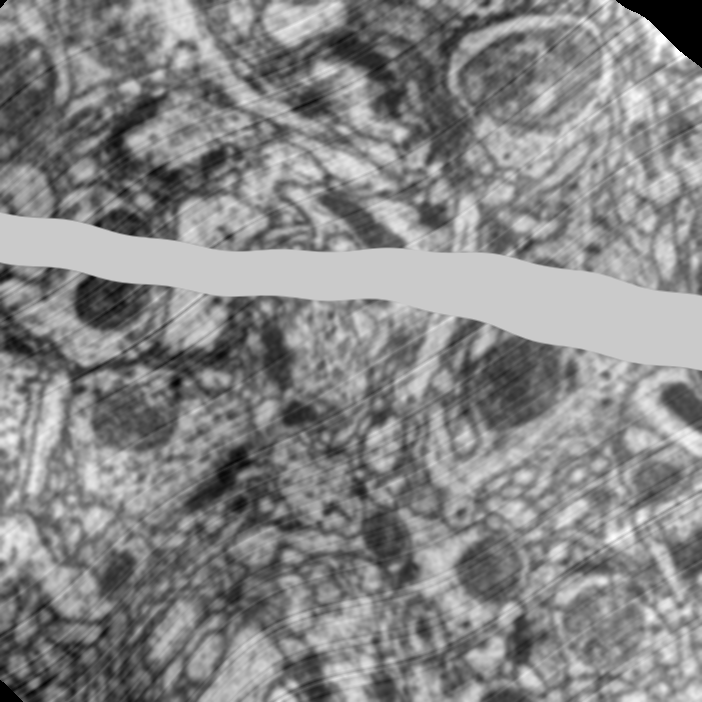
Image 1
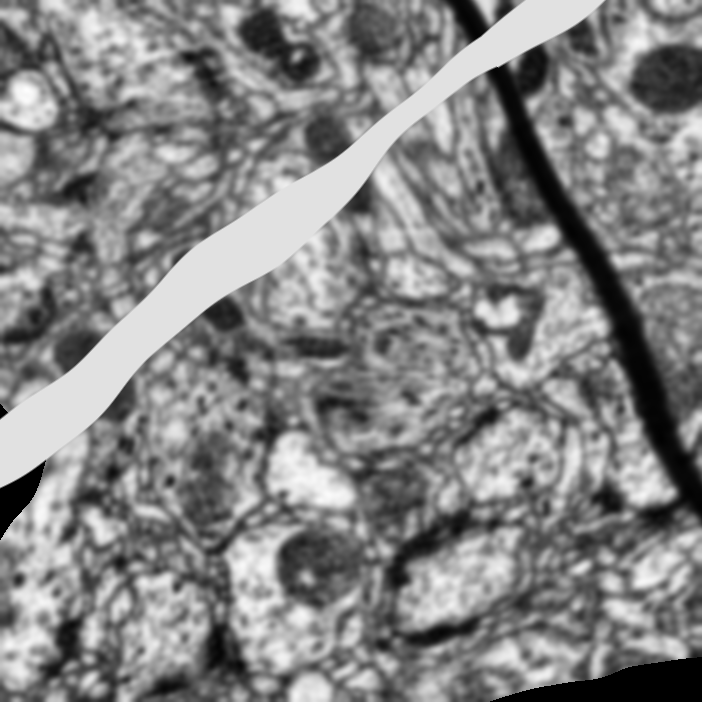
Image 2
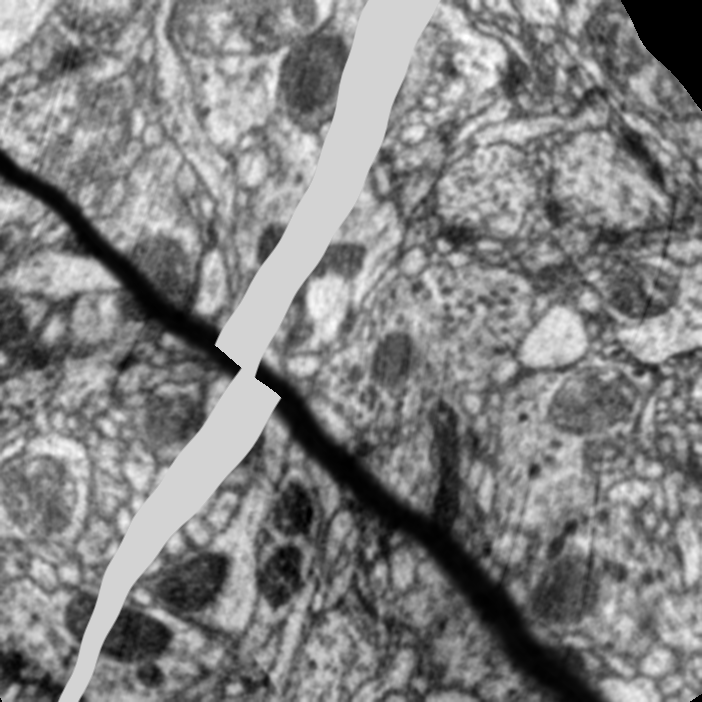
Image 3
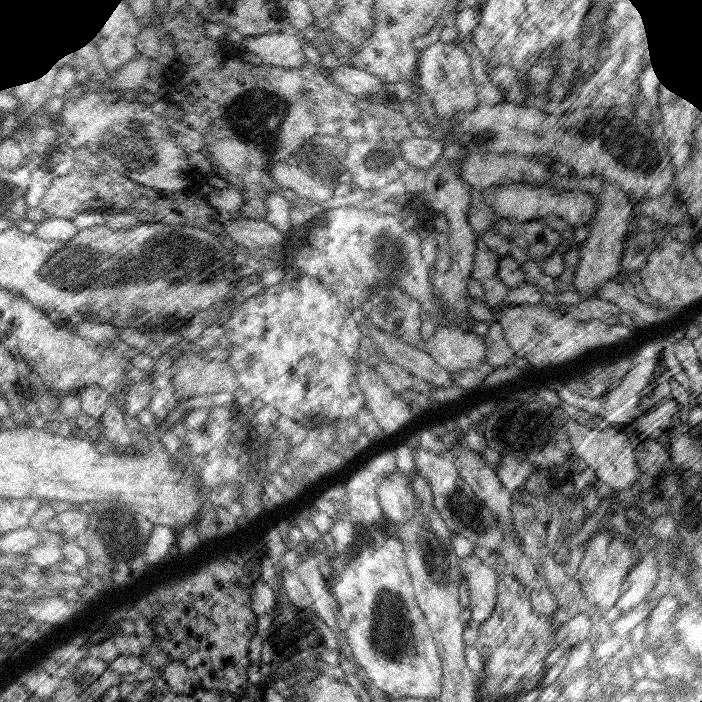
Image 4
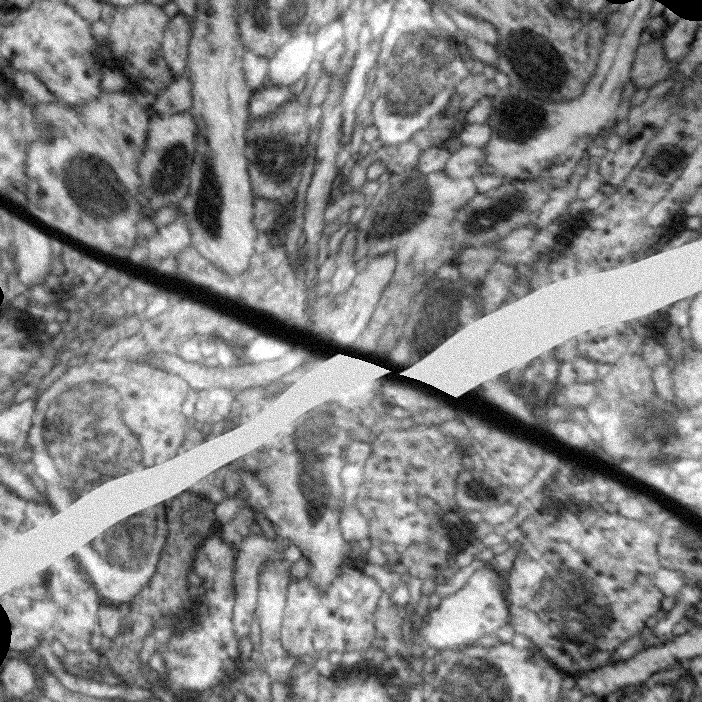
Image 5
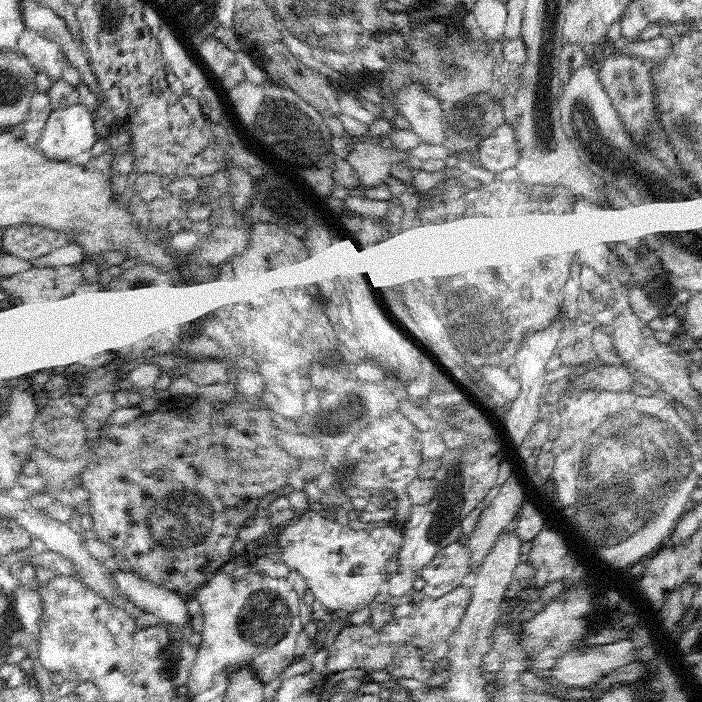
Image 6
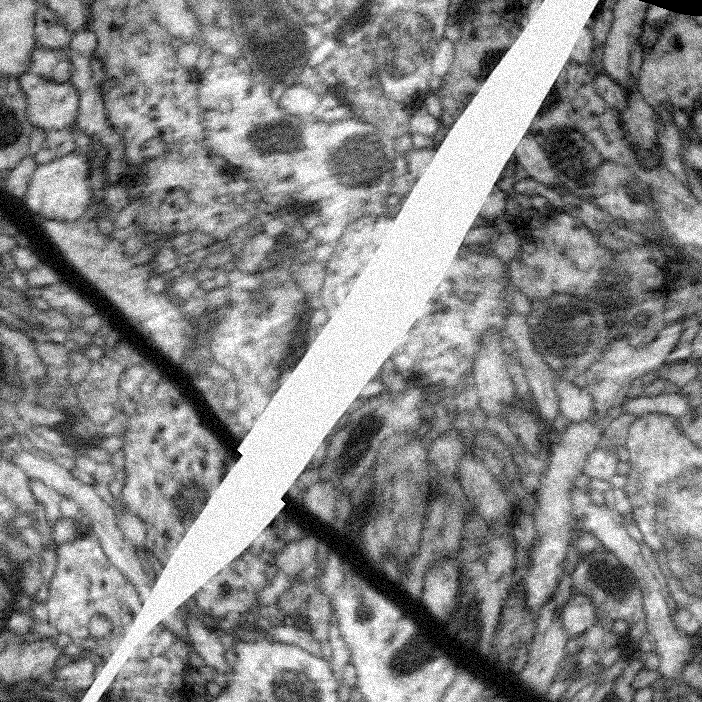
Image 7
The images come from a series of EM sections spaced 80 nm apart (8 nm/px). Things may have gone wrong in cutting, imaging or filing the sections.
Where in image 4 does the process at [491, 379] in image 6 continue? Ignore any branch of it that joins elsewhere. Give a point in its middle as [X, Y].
[452, 349]

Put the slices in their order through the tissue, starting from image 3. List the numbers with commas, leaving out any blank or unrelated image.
3, 2, 5, 1, 6, 7, 4

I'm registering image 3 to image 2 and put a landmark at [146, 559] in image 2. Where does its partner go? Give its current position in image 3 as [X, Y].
[686, 432]

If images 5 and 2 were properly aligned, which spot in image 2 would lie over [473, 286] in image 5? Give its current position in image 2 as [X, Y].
[289, 114]

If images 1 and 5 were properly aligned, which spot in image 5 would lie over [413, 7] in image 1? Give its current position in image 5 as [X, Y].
[110, 659]

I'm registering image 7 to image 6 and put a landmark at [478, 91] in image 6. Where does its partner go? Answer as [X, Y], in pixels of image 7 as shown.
[567, 119]

